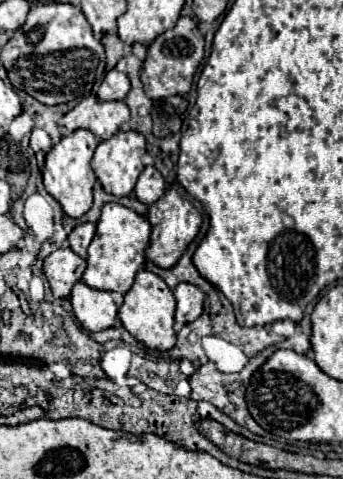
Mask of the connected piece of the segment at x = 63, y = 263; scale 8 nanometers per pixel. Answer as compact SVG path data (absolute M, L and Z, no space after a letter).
M58 248L44 260L44 274L50 282L54 298L66 298L72 286L82 278L86 260L74 254L70 248Z

